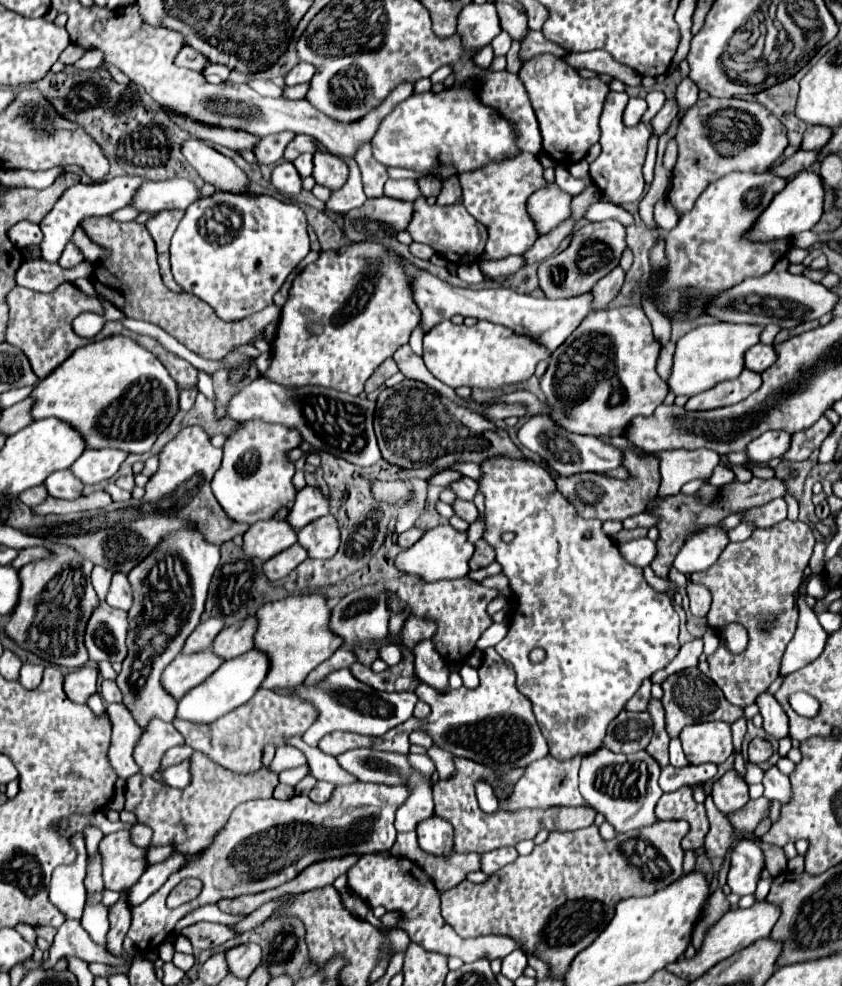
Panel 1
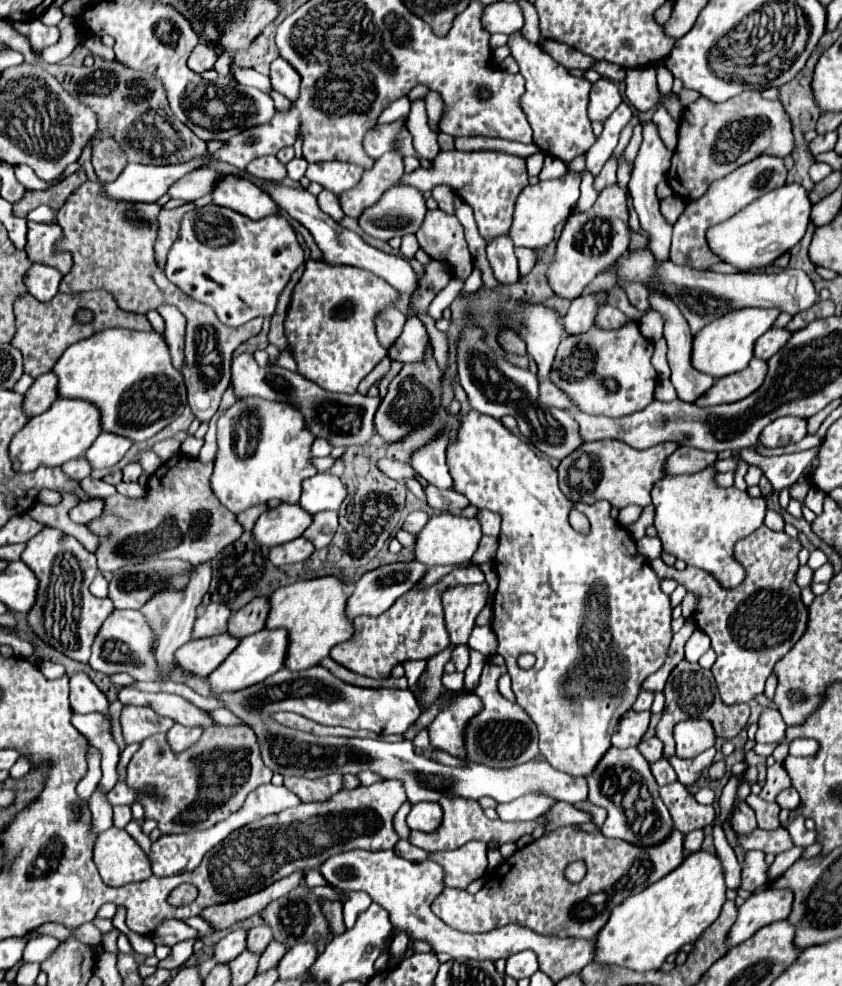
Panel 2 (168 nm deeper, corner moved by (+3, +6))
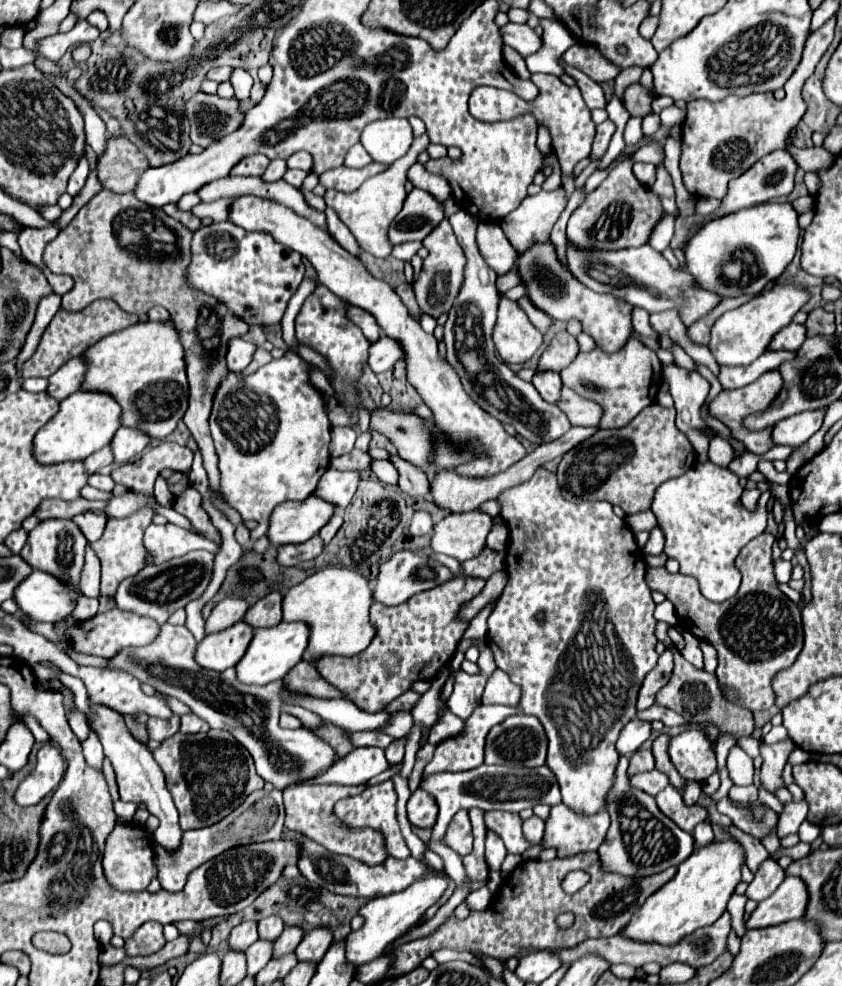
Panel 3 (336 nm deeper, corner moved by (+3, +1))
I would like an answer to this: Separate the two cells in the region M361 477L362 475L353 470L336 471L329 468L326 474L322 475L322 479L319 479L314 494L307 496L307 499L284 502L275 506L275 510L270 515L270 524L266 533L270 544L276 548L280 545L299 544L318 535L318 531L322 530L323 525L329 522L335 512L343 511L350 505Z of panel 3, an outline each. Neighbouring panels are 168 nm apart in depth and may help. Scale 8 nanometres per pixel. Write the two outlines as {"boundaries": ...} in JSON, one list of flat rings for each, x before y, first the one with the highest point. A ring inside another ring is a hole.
{"boundaries":[[[329,468,322,479,319,479,314,495,334,504,337,511,343,511,350,505,361,477,362,475,353,470,336,471]],[[314,494,303,501,281,503,270,515,266,536,276,548,303,543,318,535,335,512,334,504]]]}

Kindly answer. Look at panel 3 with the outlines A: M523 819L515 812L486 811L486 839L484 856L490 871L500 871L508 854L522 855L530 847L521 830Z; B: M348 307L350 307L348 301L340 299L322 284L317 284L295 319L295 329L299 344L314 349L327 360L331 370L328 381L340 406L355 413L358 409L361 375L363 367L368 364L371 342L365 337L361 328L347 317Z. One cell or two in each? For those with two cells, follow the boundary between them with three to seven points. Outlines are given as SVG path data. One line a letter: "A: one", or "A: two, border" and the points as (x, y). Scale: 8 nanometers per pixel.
A: two, border (487, 829), (490, 828), (501, 839), (508, 853)
B: one

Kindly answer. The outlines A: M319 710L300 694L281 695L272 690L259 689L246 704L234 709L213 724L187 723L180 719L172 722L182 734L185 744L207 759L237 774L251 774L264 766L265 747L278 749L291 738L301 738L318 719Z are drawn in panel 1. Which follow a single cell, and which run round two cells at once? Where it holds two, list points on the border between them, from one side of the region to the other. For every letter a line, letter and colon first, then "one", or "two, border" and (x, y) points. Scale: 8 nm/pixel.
A: one

